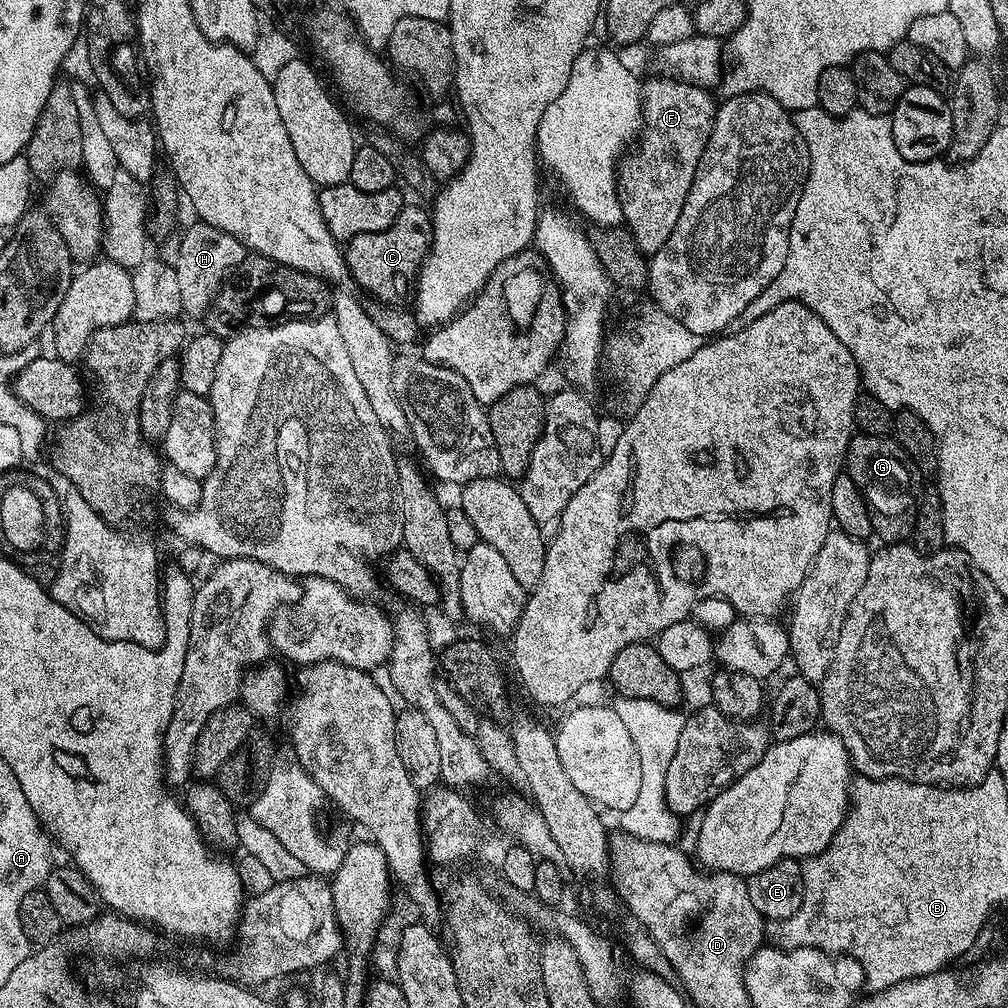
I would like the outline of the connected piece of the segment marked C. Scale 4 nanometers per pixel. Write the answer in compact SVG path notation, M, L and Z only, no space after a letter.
M409 203L404 207L386 230L378 230L374 234L358 234L347 241L344 248L348 276L356 279L376 302L384 306L399 305L404 302L400 300L407 296L409 299L424 259L432 249L432 218L429 209L416 204Z

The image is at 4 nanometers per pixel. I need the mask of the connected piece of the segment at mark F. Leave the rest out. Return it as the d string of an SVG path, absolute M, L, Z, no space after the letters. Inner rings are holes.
M660 74L657 80L643 85L642 127L634 147L619 161L616 197L623 223L645 254L662 250L662 246L670 242L674 226L678 226L682 206L686 206L698 162L706 150L716 121L718 100L712 94L707 88L687 84L685 80L668 74Z

